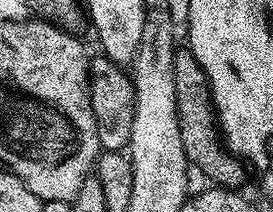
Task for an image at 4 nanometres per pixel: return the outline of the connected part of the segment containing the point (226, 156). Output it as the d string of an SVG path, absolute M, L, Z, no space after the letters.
M186 47L176 50L174 59L174 95L178 111L178 131L182 131L182 147L189 162L196 165L209 177L211 184L233 191L239 190L244 181L246 165L241 158L228 152L216 123L216 114L212 107L212 94L208 92L208 76Z

